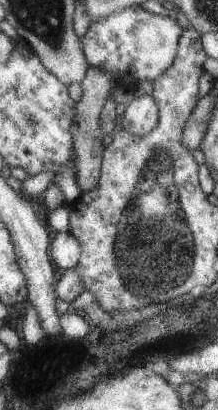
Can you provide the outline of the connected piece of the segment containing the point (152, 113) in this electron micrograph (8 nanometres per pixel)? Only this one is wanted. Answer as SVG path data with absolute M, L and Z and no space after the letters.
M153 94L137 97L123 117L126 131L137 136L150 135L160 123L160 104Z

